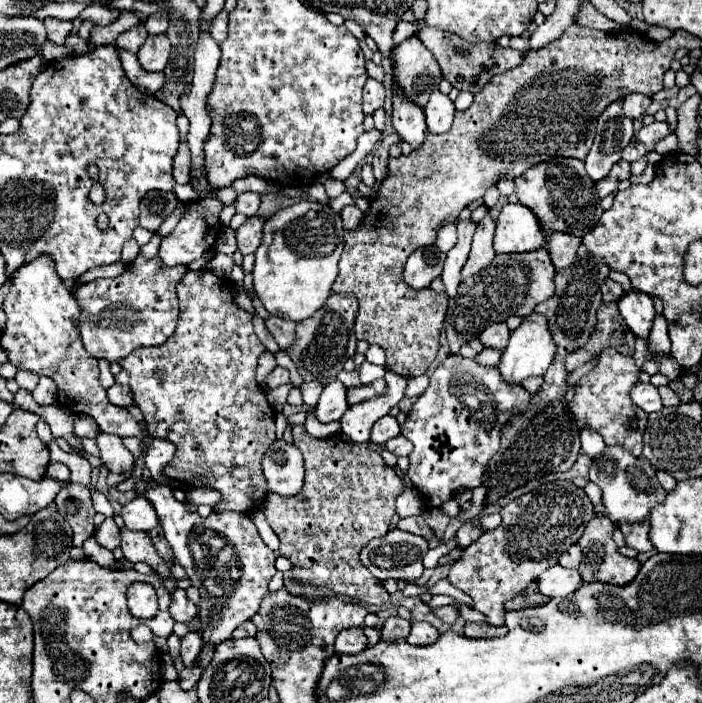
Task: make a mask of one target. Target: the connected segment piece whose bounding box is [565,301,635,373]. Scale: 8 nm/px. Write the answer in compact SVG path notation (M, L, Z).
M617 301L603 303L597 311L597 327L593 335L589 337L587 345L581 351L573 351L565 367L567 371L575 371L577 367L593 361L605 347L613 347L621 351L621 355L633 355L635 353L635 337L621 319L621 313L617 309Z

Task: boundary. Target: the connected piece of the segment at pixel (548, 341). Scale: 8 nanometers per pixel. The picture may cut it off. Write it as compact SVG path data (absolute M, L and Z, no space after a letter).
M531 313L511 333L509 345L505 347L503 357L501 357L501 363L499 363L499 371L501 371L503 379L509 381L509 383L521 383L523 379L527 379L531 375L545 375L547 367L551 365L551 361L555 357L555 351L557 349L555 349L551 331L547 327L547 319L543 315L539 315L539 313Z

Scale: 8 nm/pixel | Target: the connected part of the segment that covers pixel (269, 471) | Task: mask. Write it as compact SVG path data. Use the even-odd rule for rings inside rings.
M273 441L265 451L261 465L269 493L293 497L303 489L303 457L295 445Z

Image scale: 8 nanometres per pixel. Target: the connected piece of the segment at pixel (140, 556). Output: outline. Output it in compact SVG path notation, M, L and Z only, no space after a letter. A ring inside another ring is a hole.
M121 529L121 551L127 561L131 563L147 563L159 577L171 577L171 571L167 563L157 555L151 537L143 531L131 531L131 529Z

